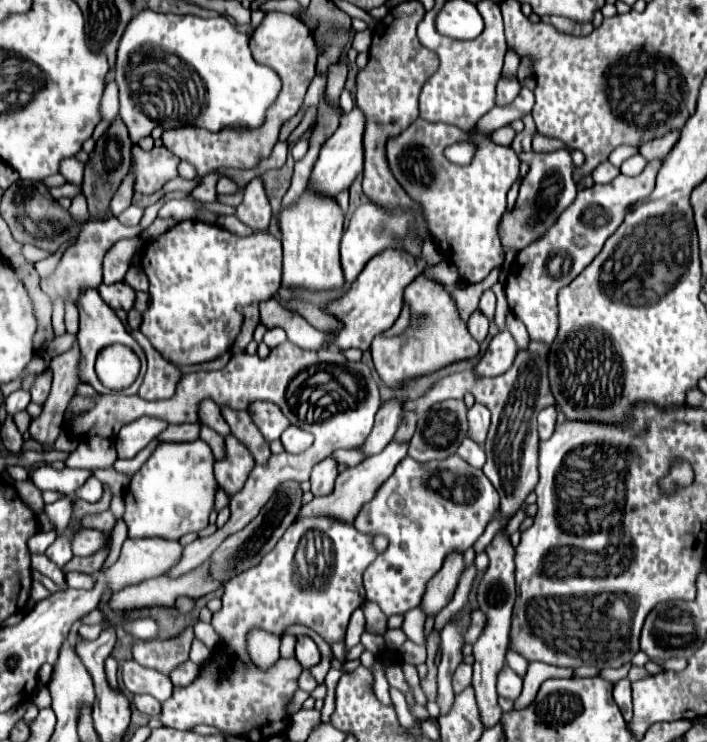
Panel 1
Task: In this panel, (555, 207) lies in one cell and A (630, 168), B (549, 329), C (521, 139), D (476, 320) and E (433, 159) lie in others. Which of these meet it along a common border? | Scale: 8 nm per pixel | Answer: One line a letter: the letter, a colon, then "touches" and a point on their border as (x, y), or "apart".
A: apart
B: touches (552, 224)
C: touches (524, 151)
D: apart
E: touches (498, 234)

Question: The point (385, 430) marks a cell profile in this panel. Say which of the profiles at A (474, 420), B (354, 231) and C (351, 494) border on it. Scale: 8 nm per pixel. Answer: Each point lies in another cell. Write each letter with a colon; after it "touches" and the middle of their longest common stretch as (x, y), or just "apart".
A: apart
B: apart
C: touches (383, 449)

